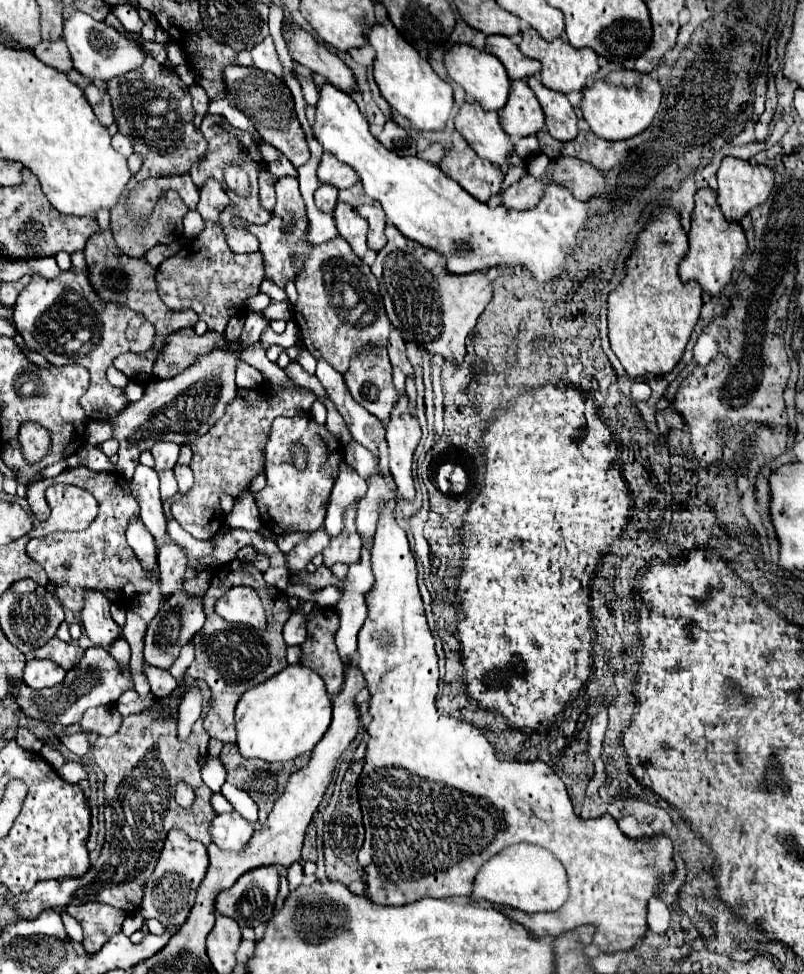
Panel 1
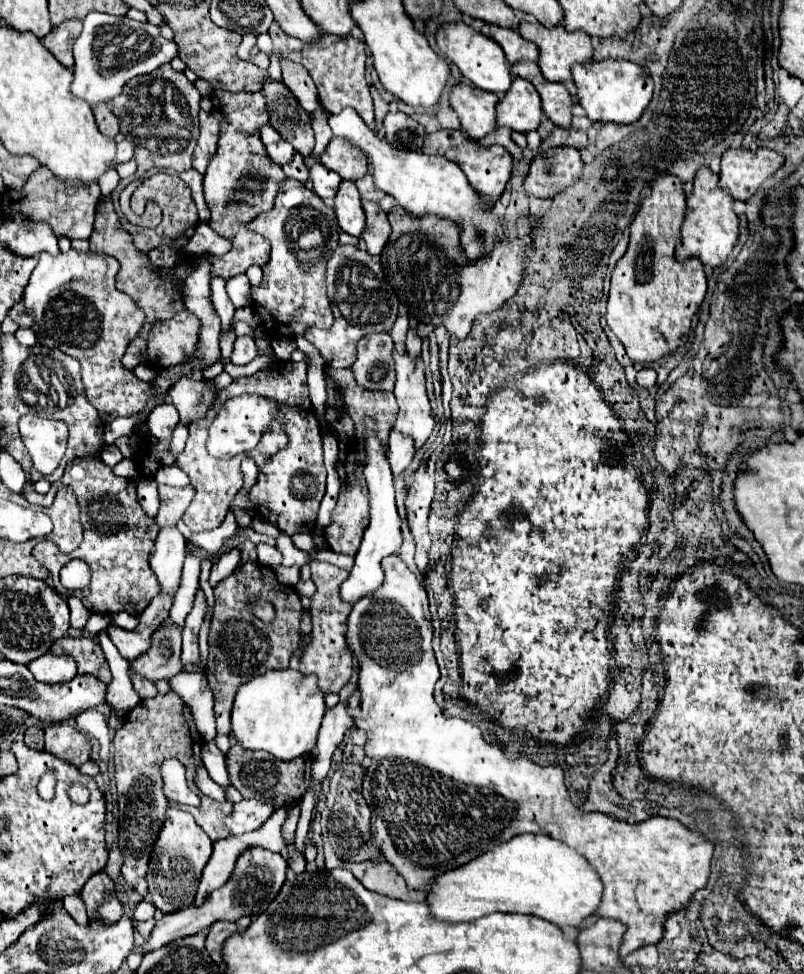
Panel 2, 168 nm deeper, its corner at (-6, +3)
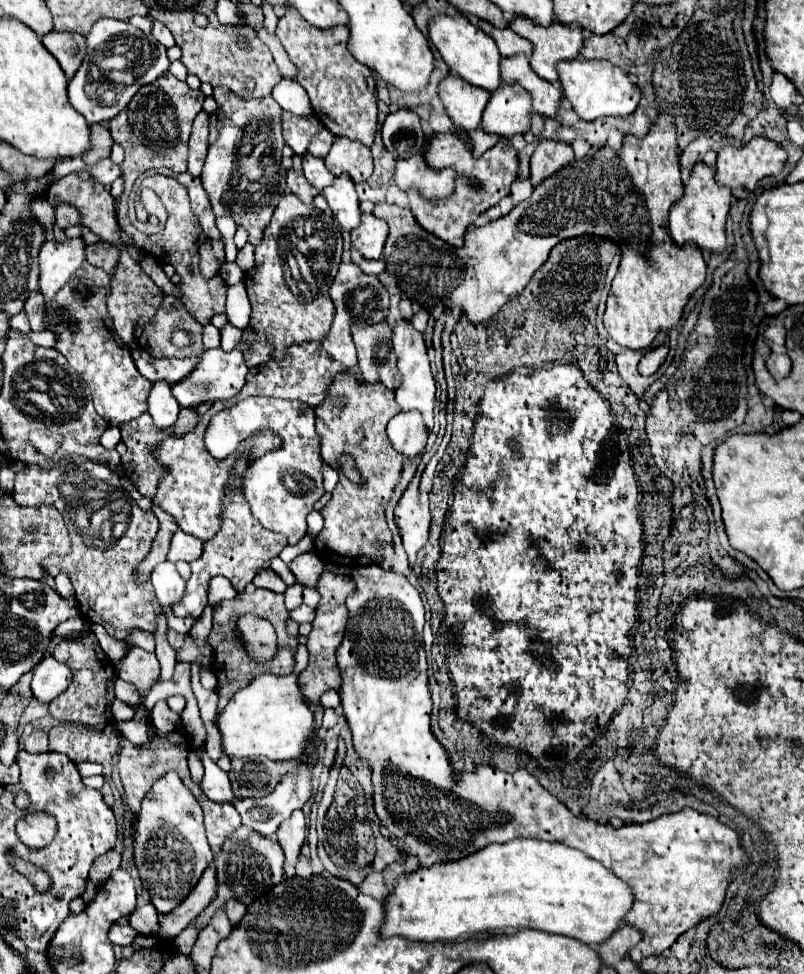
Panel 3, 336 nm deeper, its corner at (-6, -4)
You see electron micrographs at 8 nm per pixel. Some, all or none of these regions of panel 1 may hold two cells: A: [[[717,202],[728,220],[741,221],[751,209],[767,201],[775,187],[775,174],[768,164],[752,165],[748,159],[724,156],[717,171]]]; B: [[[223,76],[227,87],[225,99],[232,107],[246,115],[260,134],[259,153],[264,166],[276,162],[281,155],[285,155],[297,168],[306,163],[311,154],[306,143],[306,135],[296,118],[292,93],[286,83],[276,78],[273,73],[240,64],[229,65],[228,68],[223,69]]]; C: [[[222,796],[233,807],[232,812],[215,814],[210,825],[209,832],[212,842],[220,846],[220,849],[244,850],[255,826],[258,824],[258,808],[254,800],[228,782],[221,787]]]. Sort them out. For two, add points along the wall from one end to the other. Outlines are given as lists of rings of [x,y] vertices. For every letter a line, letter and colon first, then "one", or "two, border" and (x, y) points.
A: one
B: two, border (261, 141), (269, 142), (282, 154)
C: two, border (233, 810), (244, 817), (255, 825)

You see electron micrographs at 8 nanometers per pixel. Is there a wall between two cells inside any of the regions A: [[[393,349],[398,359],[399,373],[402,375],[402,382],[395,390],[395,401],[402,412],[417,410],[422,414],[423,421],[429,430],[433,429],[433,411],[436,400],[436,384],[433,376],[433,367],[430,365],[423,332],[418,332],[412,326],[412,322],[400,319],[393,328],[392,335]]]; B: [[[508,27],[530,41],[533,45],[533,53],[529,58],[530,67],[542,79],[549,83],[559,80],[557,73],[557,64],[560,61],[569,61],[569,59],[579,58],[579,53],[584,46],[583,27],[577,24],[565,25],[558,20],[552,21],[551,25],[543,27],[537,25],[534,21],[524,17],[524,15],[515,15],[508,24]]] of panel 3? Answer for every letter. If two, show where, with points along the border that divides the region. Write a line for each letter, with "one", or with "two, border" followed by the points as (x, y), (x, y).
A: one
B: one

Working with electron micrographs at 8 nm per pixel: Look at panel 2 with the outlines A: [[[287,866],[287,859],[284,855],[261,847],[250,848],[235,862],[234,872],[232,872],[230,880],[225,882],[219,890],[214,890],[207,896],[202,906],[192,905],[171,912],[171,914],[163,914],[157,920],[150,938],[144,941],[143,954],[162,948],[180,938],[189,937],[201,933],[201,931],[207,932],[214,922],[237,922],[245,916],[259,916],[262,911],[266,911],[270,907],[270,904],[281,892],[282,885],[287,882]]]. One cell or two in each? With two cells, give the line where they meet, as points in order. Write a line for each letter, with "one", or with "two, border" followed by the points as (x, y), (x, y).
A: one

